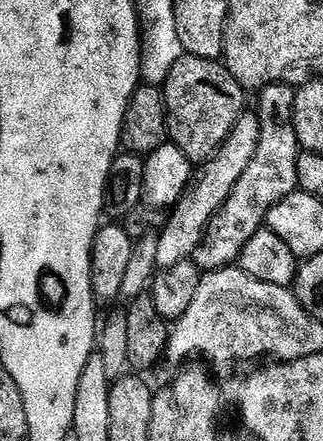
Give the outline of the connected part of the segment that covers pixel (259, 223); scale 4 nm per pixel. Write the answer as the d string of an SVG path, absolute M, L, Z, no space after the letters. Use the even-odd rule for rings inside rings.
M289 82L267 84L258 96L256 115L262 125L260 142L256 146L256 154L252 162L248 162L248 170L236 182L229 199L214 216L205 241L194 251L192 257L195 264L206 272L215 272L217 268L229 268L237 265L242 259L244 246L266 223L266 215L288 194L299 191L298 158L300 145L294 129L294 107L298 93L295 85Z

